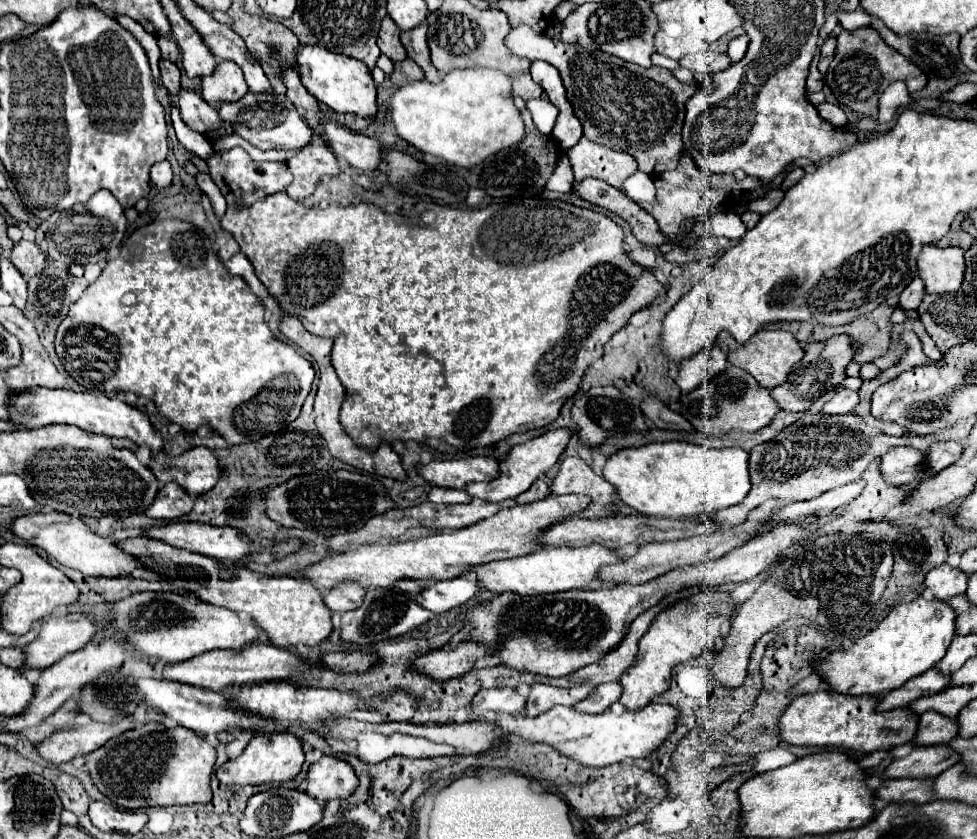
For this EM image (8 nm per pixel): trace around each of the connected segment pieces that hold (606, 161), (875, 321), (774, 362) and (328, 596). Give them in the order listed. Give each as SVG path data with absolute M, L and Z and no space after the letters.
M587 138L575 144L575 148L567 150L567 156L571 158L575 170L575 182L585 178L599 178L621 190L623 182L637 172L637 162L629 154L605 148Z
M881 304L873 312L863 314L845 326L833 328L833 326L815 324L811 340L821 342L821 340L827 340L837 334L847 334L853 338L853 344L855 344L853 362L857 362L857 364L871 362L887 352L887 346L891 342L891 336L889 336L891 312L893 312L891 306Z
M757 330L749 342L739 344L737 340L733 340L729 334L721 334L719 340L723 340L729 348L727 352L727 360L737 366L747 370L763 388L771 390L783 382L787 382L787 376L791 372L791 368L803 358L803 348L799 346L799 342L795 340L795 336L791 336L785 330Z
M339 584L339 588L333 588L325 592L323 600L333 612L349 612L363 604L365 588L359 584Z

